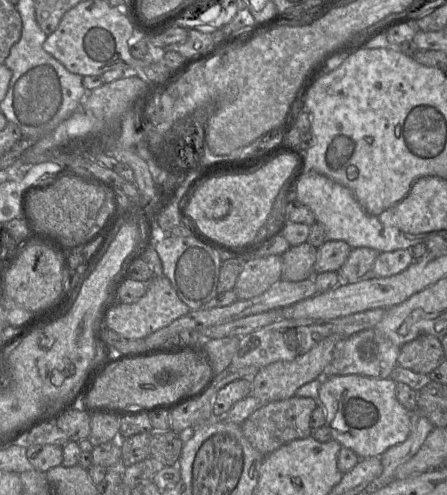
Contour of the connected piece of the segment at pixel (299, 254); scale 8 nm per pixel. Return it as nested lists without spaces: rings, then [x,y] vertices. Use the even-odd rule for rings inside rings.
[[[304,242],[291,246],[282,257],[282,279],[299,282],[313,278],[318,248]]]

